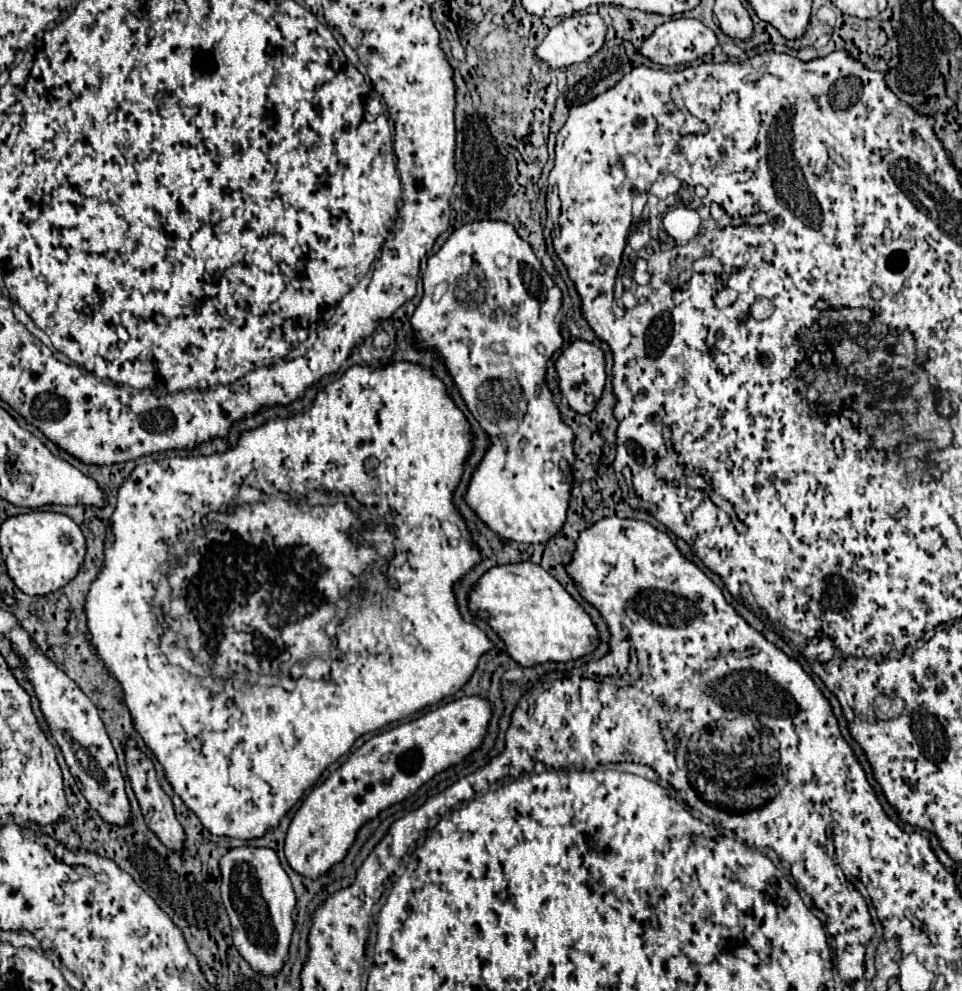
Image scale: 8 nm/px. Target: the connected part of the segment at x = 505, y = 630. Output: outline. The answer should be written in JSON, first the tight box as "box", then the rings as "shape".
{"box":[468,561,598,667],"shape":[[[522,561],[488,569],[468,593],[470,615],[482,617],[506,643],[508,655],[522,667],[544,661],[570,661],[598,645],[596,625],[572,595],[540,565]]]}

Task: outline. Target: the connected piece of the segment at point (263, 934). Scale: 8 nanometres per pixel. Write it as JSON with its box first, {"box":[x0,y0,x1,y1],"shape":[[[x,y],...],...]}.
{"box":[220,847,296,975],"shape":[[[234,847],[220,859],[222,903],[232,923],[232,939],[250,967],[262,975],[274,975],[282,969],[294,923],[290,919],[296,907],[290,877],[280,865],[274,849],[268,847]]]}

